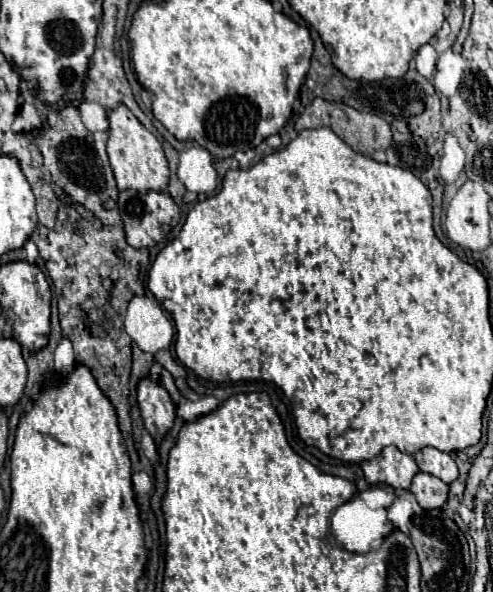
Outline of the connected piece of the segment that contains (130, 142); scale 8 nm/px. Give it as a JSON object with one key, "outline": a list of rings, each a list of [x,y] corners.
{"outline":[[[119,103],[117,109],[109,113],[109,141],[107,141],[109,161],[117,179],[119,191],[135,189],[135,191],[167,191],[169,183],[169,167],[157,137],[147,131],[139,119]]]}

